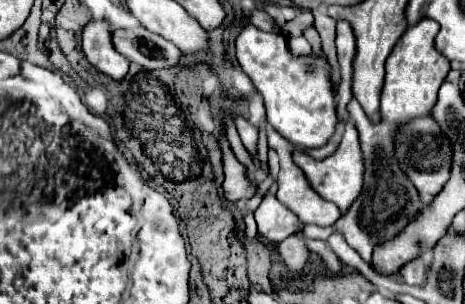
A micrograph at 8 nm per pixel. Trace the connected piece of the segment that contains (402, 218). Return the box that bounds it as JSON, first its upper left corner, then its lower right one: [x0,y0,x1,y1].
[303,20,449,264]

